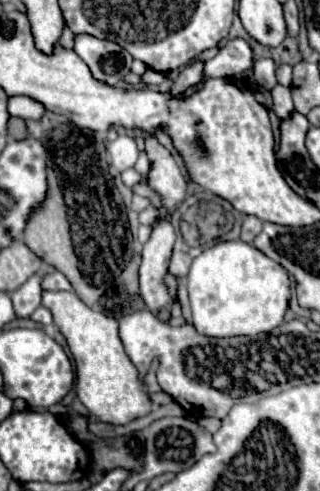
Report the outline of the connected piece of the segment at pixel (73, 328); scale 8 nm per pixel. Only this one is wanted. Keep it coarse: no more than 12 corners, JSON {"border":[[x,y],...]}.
{"border":[[43,290],[75,390],[101,422],[151,410],[117,320],[75,292]]}

